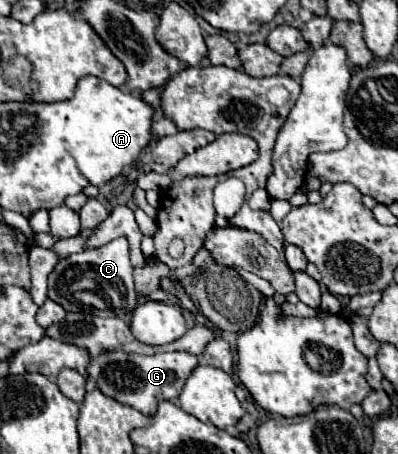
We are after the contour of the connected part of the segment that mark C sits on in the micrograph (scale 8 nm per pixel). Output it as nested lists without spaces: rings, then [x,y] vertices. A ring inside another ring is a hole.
[[[114,239],[98,249],[86,249],[82,253],[70,255],[62,259],[48,277],[48,297],[62,305],[66,311],[74,313],[94,313],[94,315],[114,315],[126,317],[138,305],[138,295],[134,291],[134,277],[132,277],[132,263],[130,263],[130,247],[128,239]],[[78,279],[90,281],[90,287],[78,287]]]

